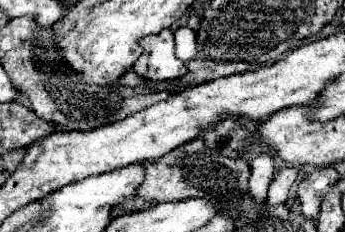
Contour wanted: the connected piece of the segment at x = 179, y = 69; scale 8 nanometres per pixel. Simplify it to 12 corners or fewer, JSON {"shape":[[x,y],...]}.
{"shape":[[171,29],[141,39],[143,53],[131,69],[145,81],[187,73],[175,55]]}

